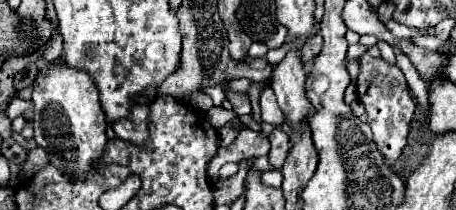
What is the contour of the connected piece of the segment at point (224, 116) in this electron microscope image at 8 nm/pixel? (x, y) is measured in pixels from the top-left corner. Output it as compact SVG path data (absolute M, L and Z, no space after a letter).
M216 106L210 108L206 115L211 124L217 129L221 128L223 125L232 121L238 116L233 110L228 111L222 107Z

